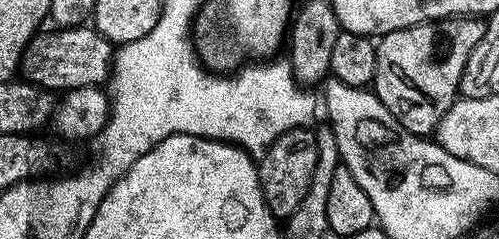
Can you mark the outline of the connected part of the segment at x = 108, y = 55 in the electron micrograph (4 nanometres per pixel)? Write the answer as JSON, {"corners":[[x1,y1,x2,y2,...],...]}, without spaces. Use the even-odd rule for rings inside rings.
{"corners":[[89,25,52,30,42,30,34,35,25,47,19,71,28,82,34,83,36,87,44,87,47,91,64,93,80,87,101,87,110,78,114,44,108,43]]}

